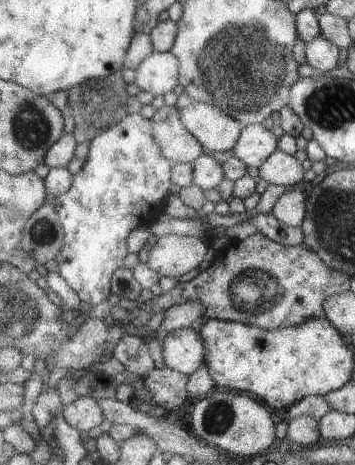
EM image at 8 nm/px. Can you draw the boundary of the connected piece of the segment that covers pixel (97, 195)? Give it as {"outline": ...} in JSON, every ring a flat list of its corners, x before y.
{"outline":[[134,114,92,140,87,161,83,169,75,174,73,189,54,199,65,231,65,245,57,257,57,273,71,285,85,305,95,307,111,297,111,283,116,280,117,273,124,269,125,257,129,255,127,239,131,231,150,224,165,211,167,196,171,194,174,165,161,151,153,135,151,120]]}

